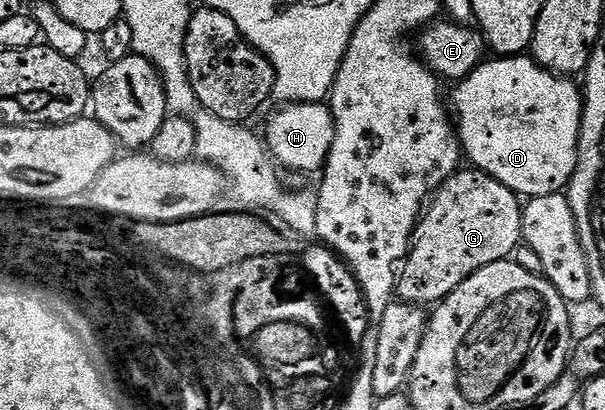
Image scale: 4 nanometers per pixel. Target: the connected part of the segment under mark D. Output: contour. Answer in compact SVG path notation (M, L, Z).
M503 55L498 59L484 60L483 64L477 66L464 81L460 81L454 86L455 113L459 116L457 136L466 160L468 157L471 160L468 162L474 168L480 169L501 183L505 183L505 187L509 187L514 193L518 193L520 198L530 199L550 193L563 193L571 184L571 177L575 174L575 168L579 162L579 128L583 122L583 95L580 86L578 84L575 86L571 81L574 80L563 75L556 75L550 69L544 69L542 65L527 55Z

